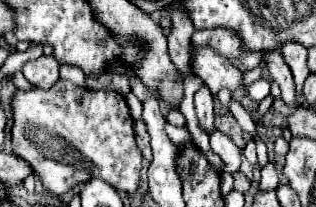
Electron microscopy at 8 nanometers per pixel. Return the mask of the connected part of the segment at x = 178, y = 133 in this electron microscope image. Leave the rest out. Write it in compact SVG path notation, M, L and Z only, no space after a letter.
M166 124L166 136L176 144L176 148L182 148L186 140L192 140L190 132L186 128L178 128L178 126L172 126L172 124Z

